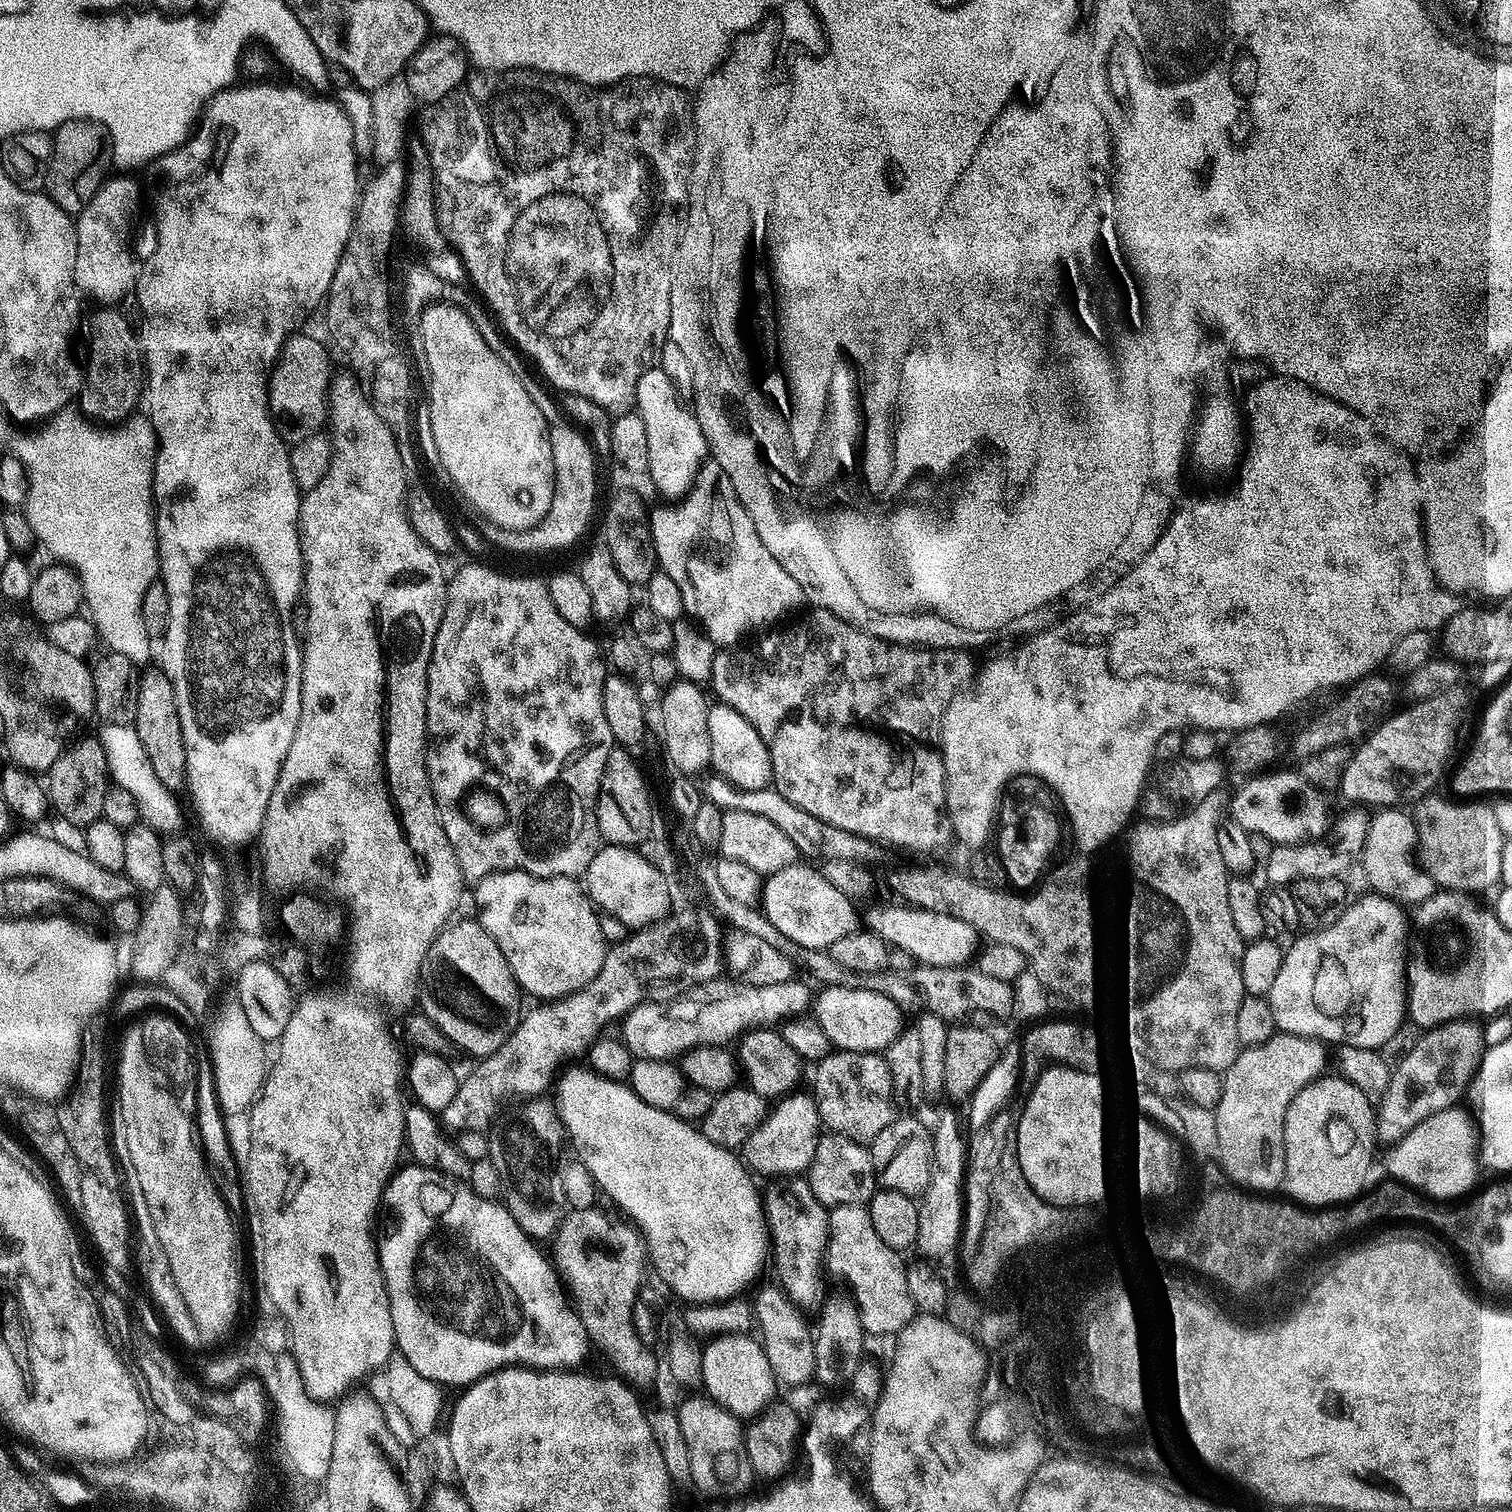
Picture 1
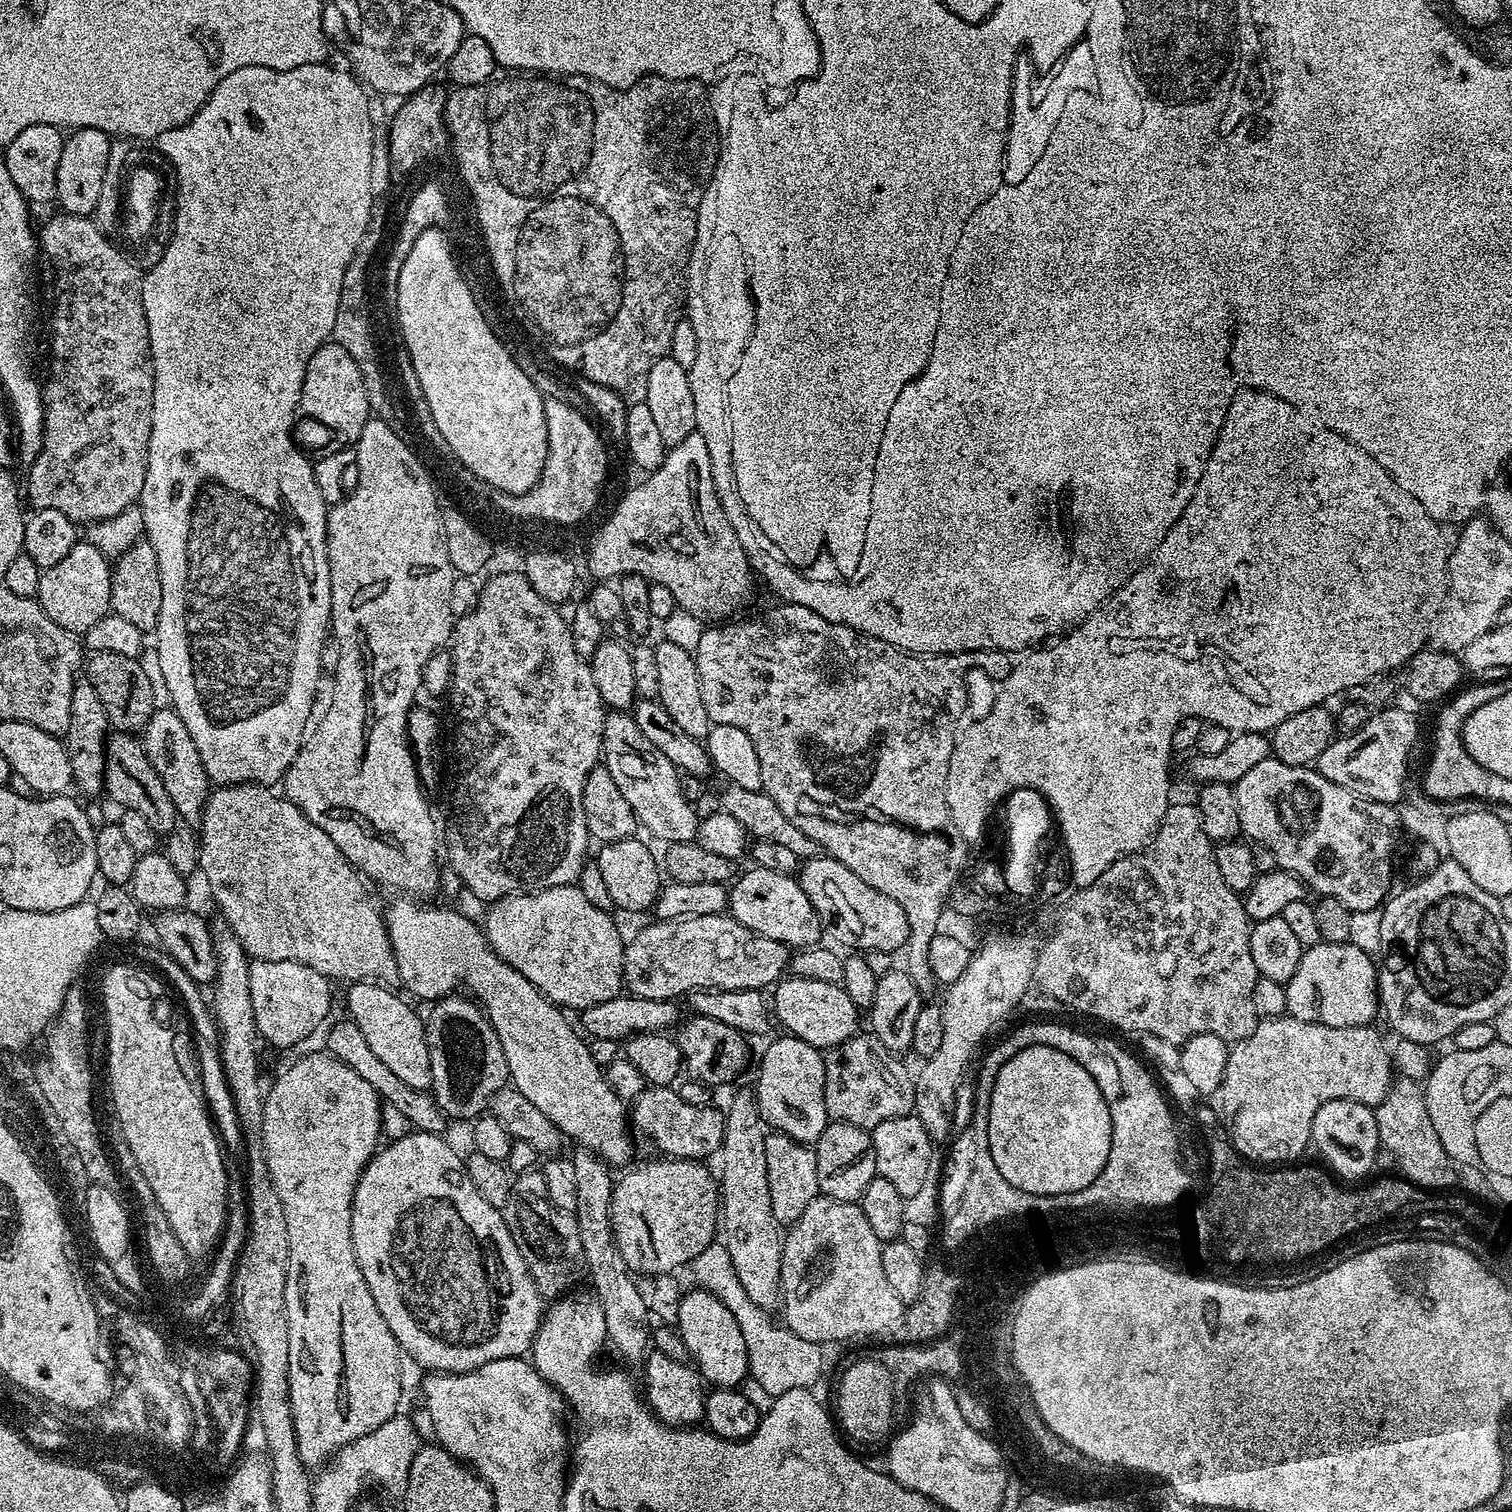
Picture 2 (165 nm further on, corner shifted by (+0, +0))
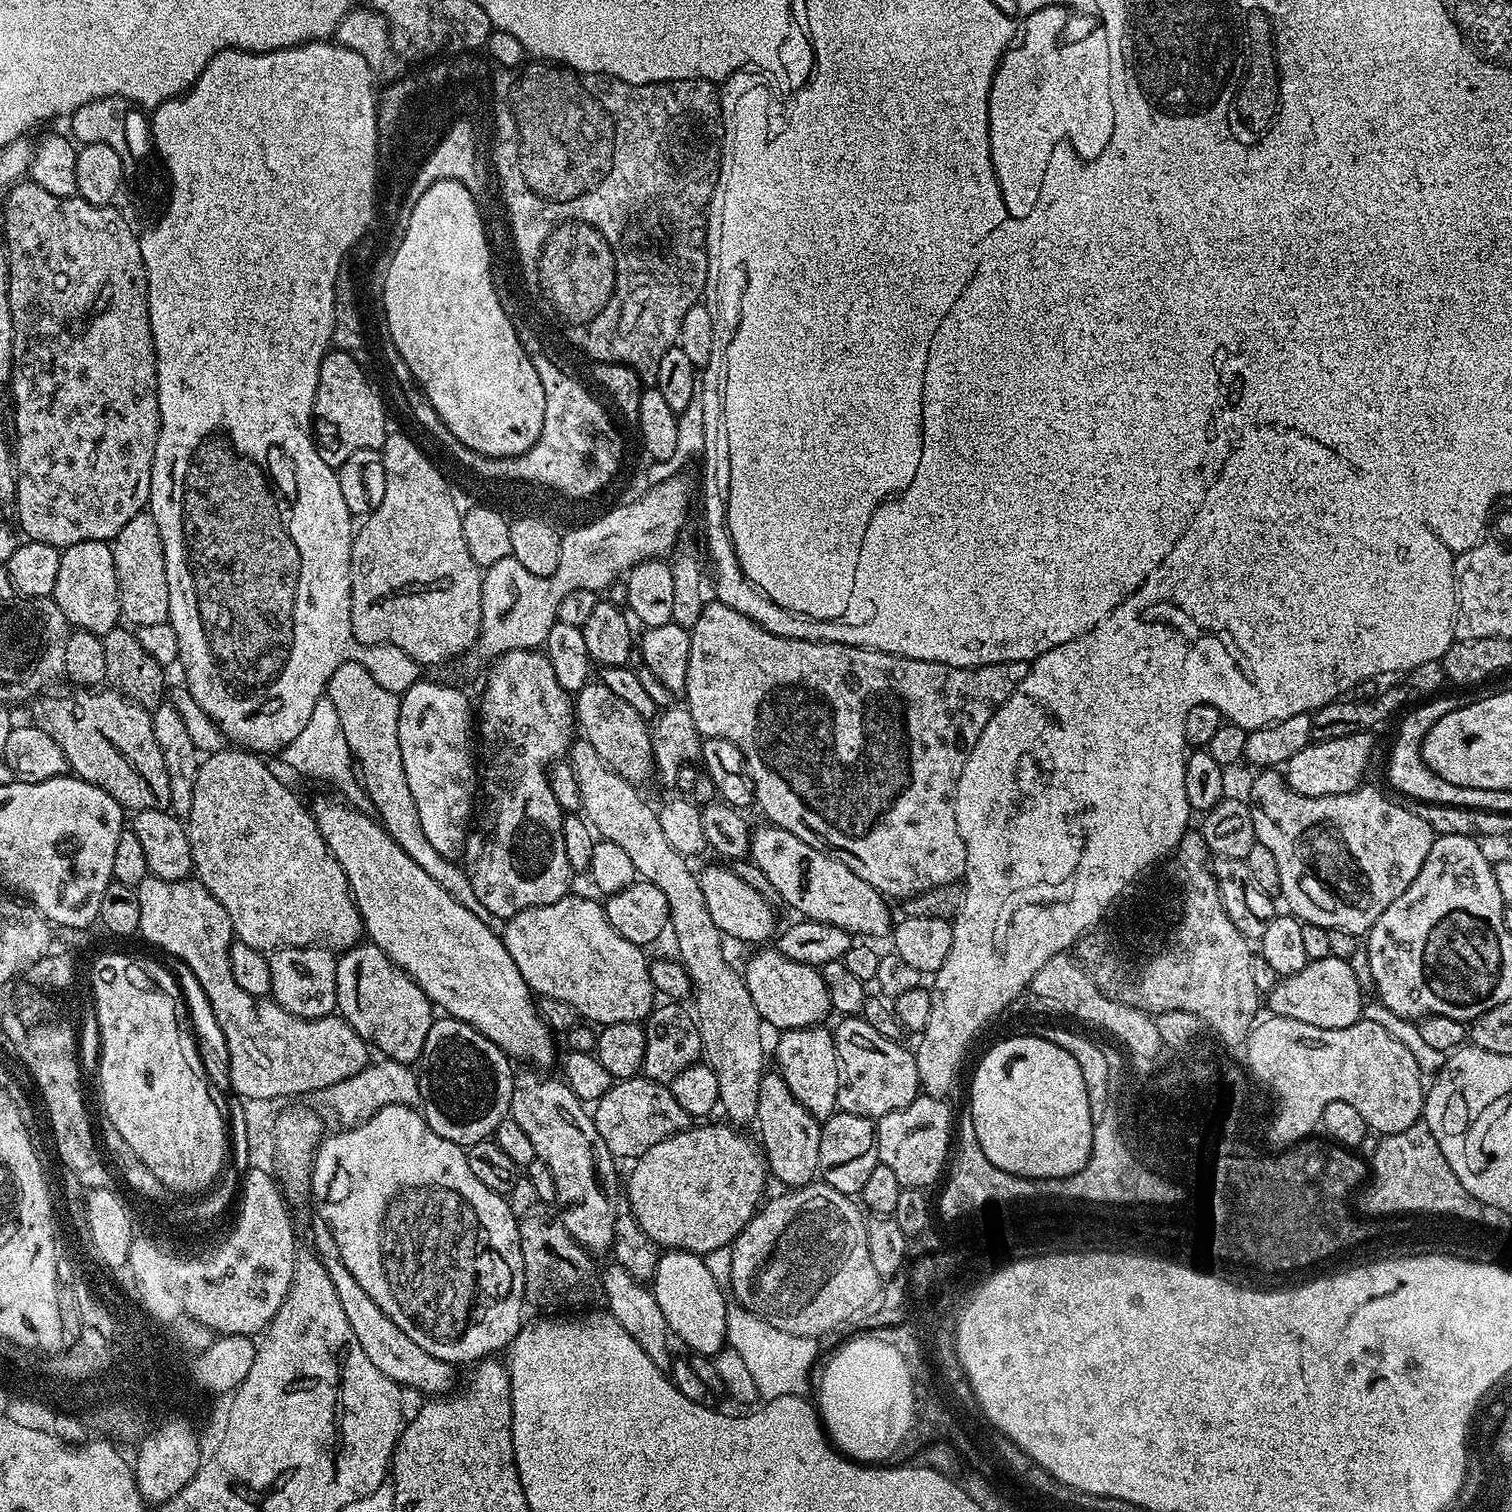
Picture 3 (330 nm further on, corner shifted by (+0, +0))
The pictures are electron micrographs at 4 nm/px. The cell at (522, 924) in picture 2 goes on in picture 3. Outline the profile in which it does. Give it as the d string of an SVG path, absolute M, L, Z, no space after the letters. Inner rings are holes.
M569 894L558 902L511 916L502 937L506 950L537 997L558 998L573 1008L577 1017L596 1026L647 1021L654 1007L649 957L644 957L641 945L622 938L610 926L603 903L596 900Z

